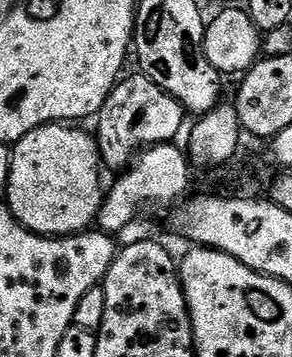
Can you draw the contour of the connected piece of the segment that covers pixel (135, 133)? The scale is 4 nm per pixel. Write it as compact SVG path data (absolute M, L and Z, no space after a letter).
M144 75L124 76L105 99L97 114L97 140L102 164L106 168L108 165L111 169L119 169L115 171L126 170L143 150L174 142L175 136L184 132L183 117L185 110L182 103L167 94L150 78Z

